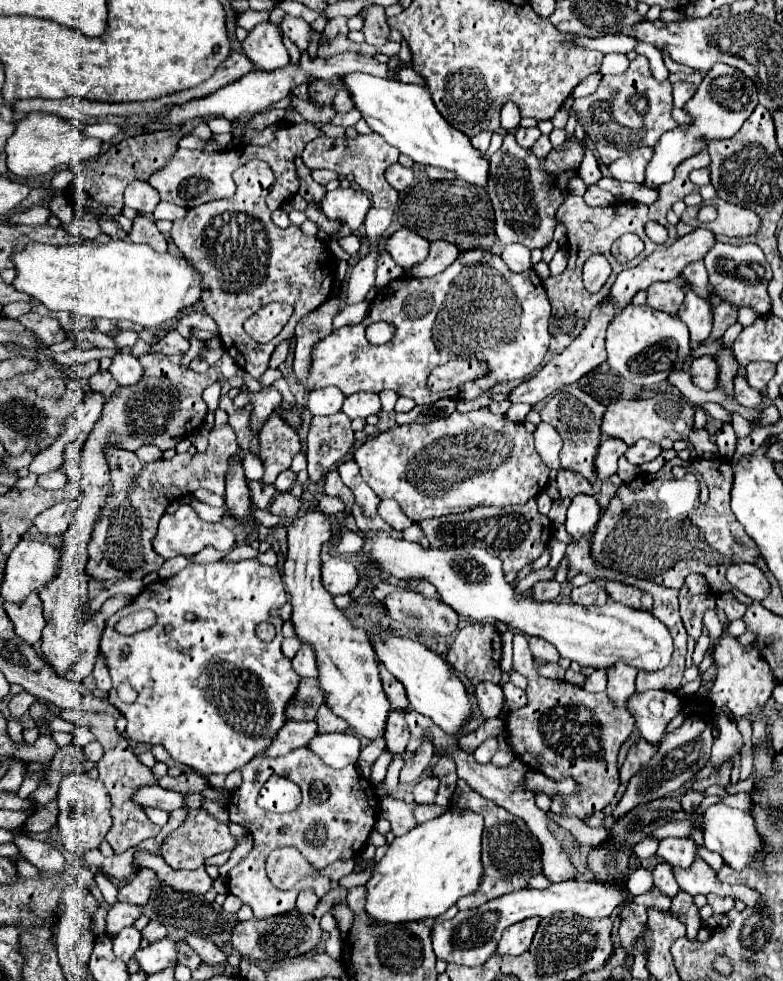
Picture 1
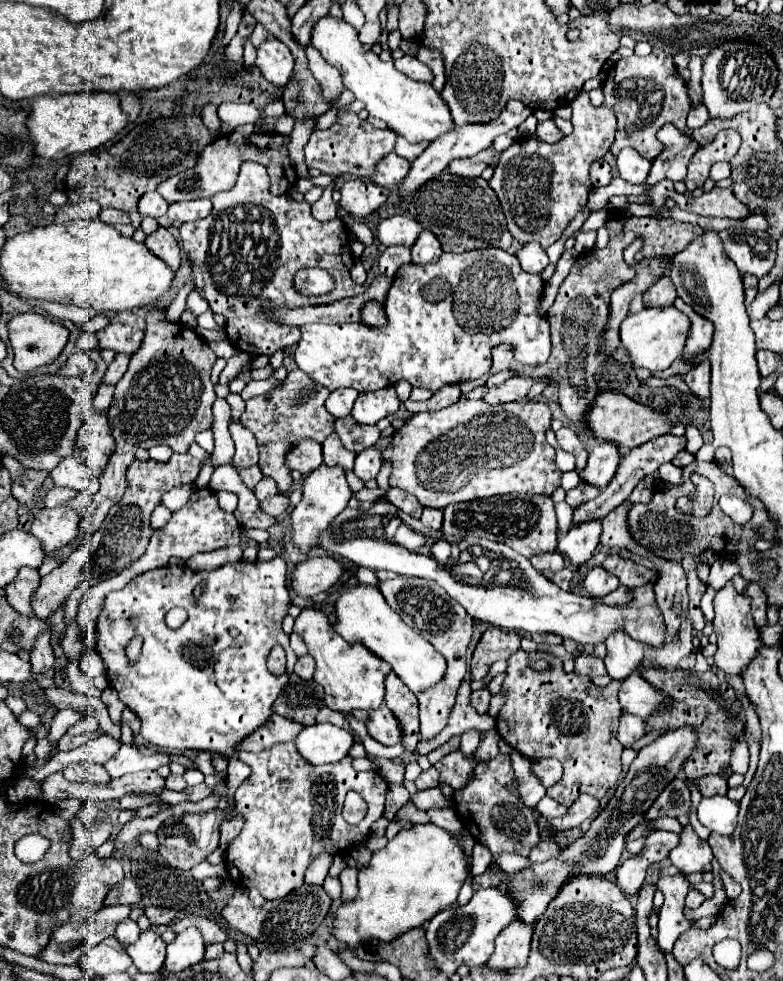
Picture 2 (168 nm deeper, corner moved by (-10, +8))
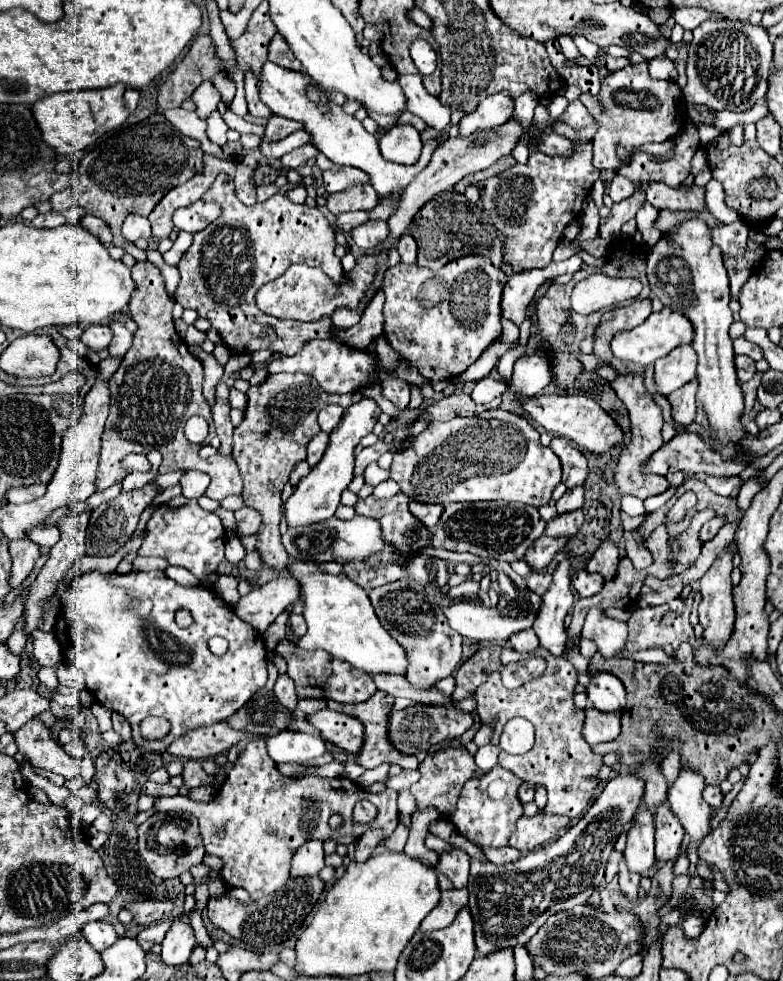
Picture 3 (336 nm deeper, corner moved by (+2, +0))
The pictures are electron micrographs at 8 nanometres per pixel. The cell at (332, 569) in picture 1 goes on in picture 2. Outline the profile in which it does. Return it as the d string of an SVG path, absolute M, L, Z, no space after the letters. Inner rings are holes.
M308 558L294 566L290 574L290 588L302 596L316 596L326 592L342 574L344 566L334 558Z

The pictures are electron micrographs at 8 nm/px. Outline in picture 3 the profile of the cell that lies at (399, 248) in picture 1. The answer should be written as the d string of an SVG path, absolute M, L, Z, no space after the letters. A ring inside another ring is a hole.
M370 220L362 226L356 226L352 230L352 240L362 248L362 250L374 250L378 244L382 244L390 234L390 228L386 222Z

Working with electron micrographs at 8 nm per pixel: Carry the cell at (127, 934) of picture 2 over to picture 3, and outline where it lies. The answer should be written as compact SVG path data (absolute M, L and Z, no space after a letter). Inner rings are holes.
M98 920L98 922L90 922L82 928L82 932L86 932L86 940L92 944L92 948L96 948L98 952L110 948L120 936L116 934L114 926L104 922L104 920Z

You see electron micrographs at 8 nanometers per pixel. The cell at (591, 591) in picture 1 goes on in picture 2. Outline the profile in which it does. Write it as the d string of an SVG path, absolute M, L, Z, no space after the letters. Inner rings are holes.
M592 568L584 578L584 588L590 596L606 596L618 588L618 578L604 568Z

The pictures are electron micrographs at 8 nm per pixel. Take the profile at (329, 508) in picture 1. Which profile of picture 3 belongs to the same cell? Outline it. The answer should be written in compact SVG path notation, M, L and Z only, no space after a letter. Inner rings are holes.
M384 480L384 482L380 482L376 488L374 488L374 498L376 500L380 500L380 498L390 498L390 496L394 496L394 494L398 494L400 492L400 488L398 488L398 484L394 484L394 480Z

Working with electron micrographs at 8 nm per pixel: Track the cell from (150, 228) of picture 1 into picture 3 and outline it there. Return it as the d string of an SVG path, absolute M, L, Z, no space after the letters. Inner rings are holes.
M148 260L136 262L132 268L132 278L136 282L138 292L134 292L134 296L128 304L128 316L138 324L138 330L134 332L130 350L122 358L120 368L116 370L116 374L110 378L110 384L108 384L108 388L110 388L110 416L106 420L106 428L102 434L102 460L100 460L100 466L96 472L96 492L110 488L114 482L124 478L126 472L120 466L120 460L124 454L128 454L128 452L148 454L150 450L160 450L164 460L168 462L168 464L164 464L164 460L162 460L160 470L158 470L160 474L174 472L174 470L202 470L212 478L210 488L206 490L208 498L224 500L230 494L242 494L242 478L238 476L238 466L204 464L204 460L198 456L198 450L202 448L202 444L192 444L184 436L184 426L186 426L188 418L192 418L196 414L204 416L210 424L210 434L206 440L212 440L216 436L216 432L214 432L214 424L212 424L210 406L206 404L206 400L202 396L202 374L204 374L202 362L188 350L186 342L182 340L182 336L174 328L174 318L172 318L174 302L166 294L166 282L164 282L160 268L156 268Z

